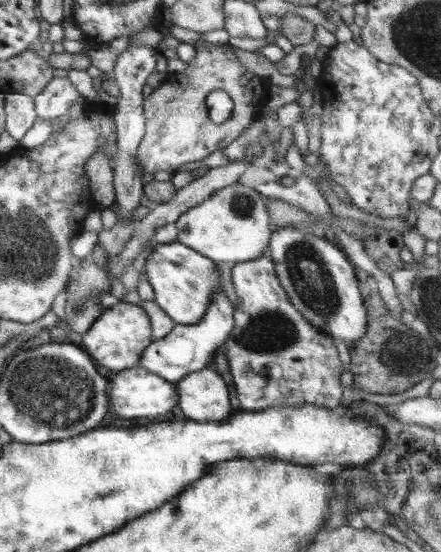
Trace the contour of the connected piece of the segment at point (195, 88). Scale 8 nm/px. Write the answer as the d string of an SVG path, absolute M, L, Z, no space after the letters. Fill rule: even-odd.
M206 45L196 48L196 56L188 63L188 67L177 75L174 84L163 83L147 97L143 106L145 117L145 135L140 141L137 149L137 164L143 173L153 173L157 171L176 171L178 167L190 161L200 161L208 157L210 153L224 149L253 123L254 111L256 105L265 101L268 96L268 90L272 83L266 78L258 78L254 73L245 69L239 59L232 51L228 50L226 45ZM214 90L226 91L235 103L228 121L216 125L208 117L208 106L206 98Z

